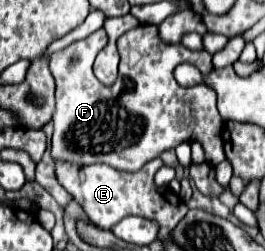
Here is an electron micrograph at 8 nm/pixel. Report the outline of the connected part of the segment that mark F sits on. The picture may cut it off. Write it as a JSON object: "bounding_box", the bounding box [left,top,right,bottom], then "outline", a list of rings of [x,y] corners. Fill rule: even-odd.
{"bounding_box":[49,25,225,171],"outline":[[[139,25],[117,39],[117,49],[121,55],[119,79],[111,87],[107,87],[93,75],[95,55],[107,45],[107,41],[109,39],[105,29],[97,29],[87,39],[71,43],[67,49],[53,53],[49,59],[49,69],[57,85],[57,107],[53,113],[55,131],[51,139],[53,161],[65,161],[79,167],[105,163],[119,171],[139,171],[145,163],[157,159],[165,149],[175,149],[183,141],[199,141],[205,149],[205,161],[211,165],[219,165],[225,159],[225,153],[223,141],[219,137],[219,127],[223,125],[223,121],[217,113],[217,93],[205,83],[181,87],[173,77],[173,71],[179,63],[191,63],[203,75],[209,75],[209,71],[213,69],[211,53],[193,53],[185,49],[185,45],[161,45],[155,25]]]}

